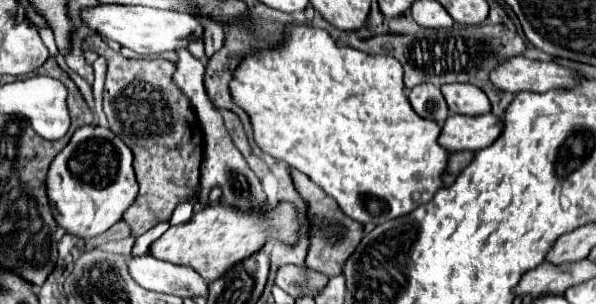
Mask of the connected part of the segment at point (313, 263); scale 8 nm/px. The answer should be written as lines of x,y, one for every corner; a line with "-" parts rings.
291,171
293,175
293,181
295,181
295,187
297,191
305,197
305,201
309,203
309,219
313,223
313,231
311,231
311,249
309,249
309,255
307,255
307,261
305,265
309,269
315,269
327,277
335,277
335,275
341,275
343,271
343,265
345,261
349,259
349,255
355,251
357,243
363,239
363,225
349,219
341,209
339,205
335,203
333,197
325,195
325,191
321,191
321,187
317,187
311,179
307,179
303,173
299,171

